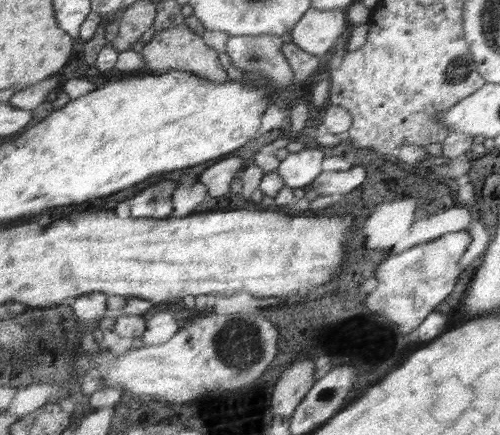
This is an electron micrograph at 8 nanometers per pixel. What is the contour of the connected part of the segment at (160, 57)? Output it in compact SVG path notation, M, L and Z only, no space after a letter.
M186 23L175 28L156 32L153 40L144 47L142 53L144 54L147 67L161 72L161 74L180 70L195 73L200 77L205 77L218 83L224 83L230 79L227 68L219 60L219 51L209 46L205 42L204 35L195 32Z

